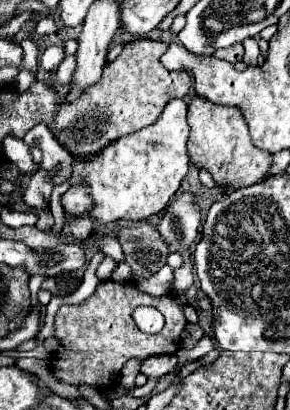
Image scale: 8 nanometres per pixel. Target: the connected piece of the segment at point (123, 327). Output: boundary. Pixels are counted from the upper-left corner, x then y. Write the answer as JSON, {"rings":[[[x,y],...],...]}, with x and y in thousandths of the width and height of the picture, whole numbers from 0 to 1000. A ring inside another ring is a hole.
{"rings":[[[348,685],[328,715],[286,734],[279,744],[217,744],[190,773],[190,822],[210,837],[203,871],[183,871],[183,910],[197,924],[231,929],[245,939],[300,934],[334,949],[397,944],[403,915],[417,895],[472,871],[507,876],[534,866],[597,866],[617,851],[624,807],[638,802],[645,778],[631,768],[631,749],[610,729],[576,715],[555,724],[521,724],[486,710],[459,685]],[[472,744],[528,744],[569,773],[569,798],[555,812],[514,817],[493,812],[452,773],[452,759]]]}

